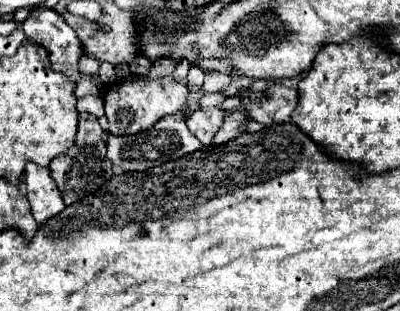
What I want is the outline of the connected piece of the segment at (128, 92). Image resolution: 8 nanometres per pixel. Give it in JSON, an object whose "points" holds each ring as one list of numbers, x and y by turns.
{"points":[[128,76,122,84,110,86,104,92,104,110,106,110,106,118,108,118,108,134,112,136,130,136,130,134,138,134,142,130,152,128,160,118,168,116,168,114,176,114,188,100,188,88,186,88,186,80,176,82,172,76,168,78,158,78,158,80,150,80,144,82,140,78]]}

